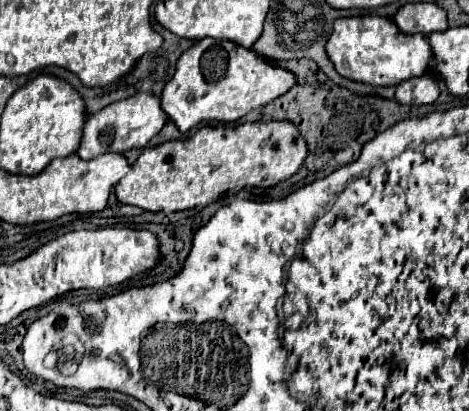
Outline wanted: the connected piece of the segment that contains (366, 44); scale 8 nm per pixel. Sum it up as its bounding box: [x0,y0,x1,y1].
[326,16,432,86]

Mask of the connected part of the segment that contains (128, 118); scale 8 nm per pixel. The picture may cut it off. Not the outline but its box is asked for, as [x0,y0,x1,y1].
[78,94,168,160]

